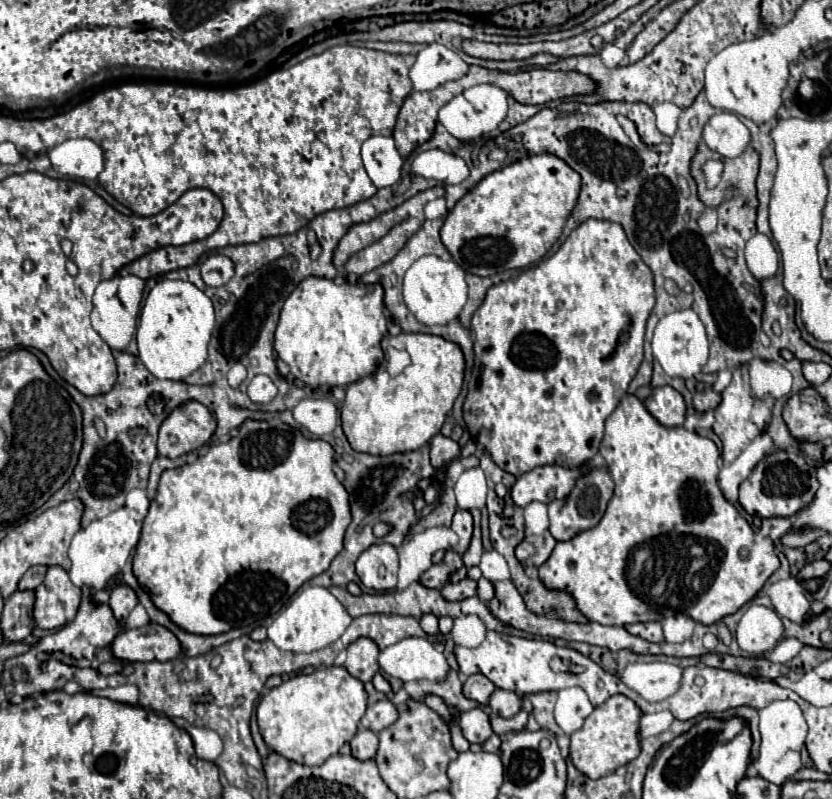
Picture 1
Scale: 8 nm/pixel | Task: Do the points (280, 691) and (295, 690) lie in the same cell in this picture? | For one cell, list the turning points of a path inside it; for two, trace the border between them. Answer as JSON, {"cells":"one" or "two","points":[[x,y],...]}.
{"cells":"one","points":[[290,686]]}

